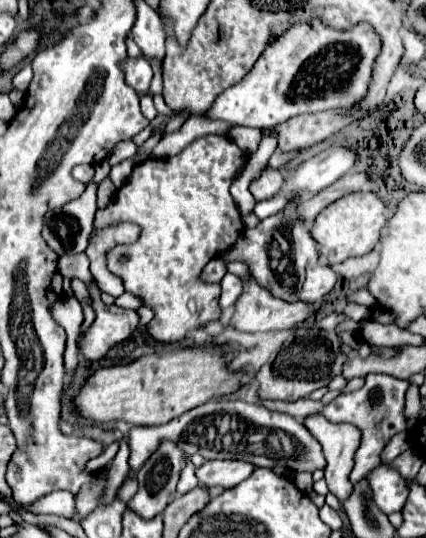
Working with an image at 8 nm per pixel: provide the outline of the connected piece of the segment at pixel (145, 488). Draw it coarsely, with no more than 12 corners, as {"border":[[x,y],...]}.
{"border":[[164,440],[136,472],[128,508],[154,518],[176,498],[188,454]]}

